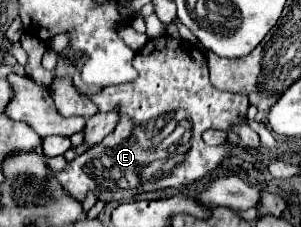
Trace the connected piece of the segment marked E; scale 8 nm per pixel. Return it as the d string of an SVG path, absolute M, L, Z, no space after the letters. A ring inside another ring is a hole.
M170 35L150 39L136 53L134 67L140 73L134 83L104 87L90 95L100 111L114 109L114 105L120 107L118 127L56 175L64 189L78 201L88 191L106 201L124 201L144 191L190 185L216 169L224 155L238 145L228 125L232 121L240 123L238 115L246 113L248 97L214 89L208 77L206 57L196 45ZM204 129L224 129L228 143L220 147L204 145L200 141Z

